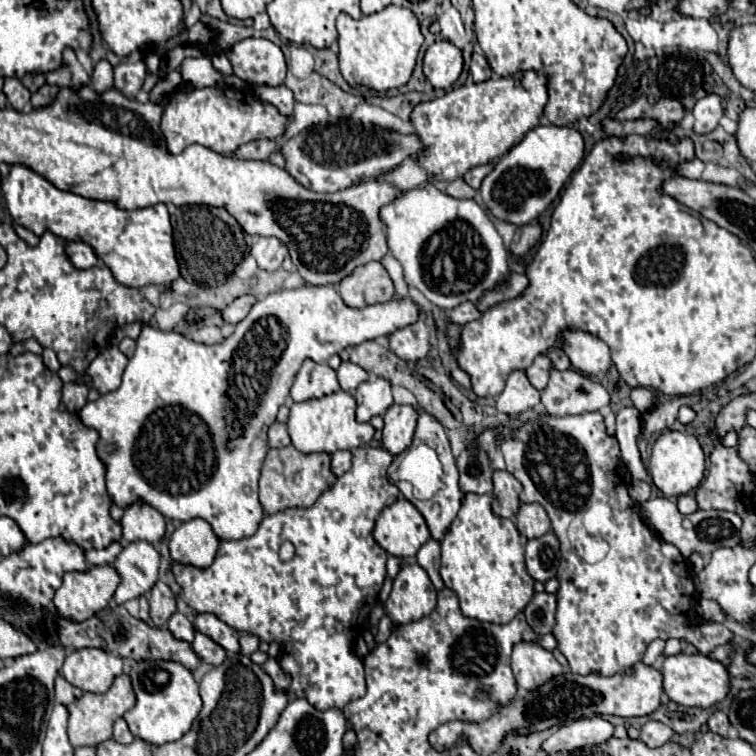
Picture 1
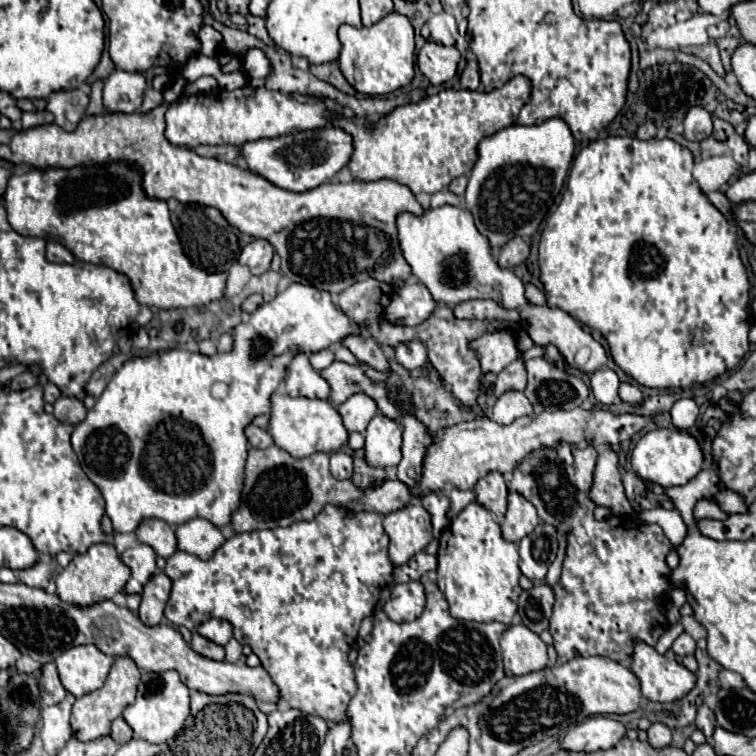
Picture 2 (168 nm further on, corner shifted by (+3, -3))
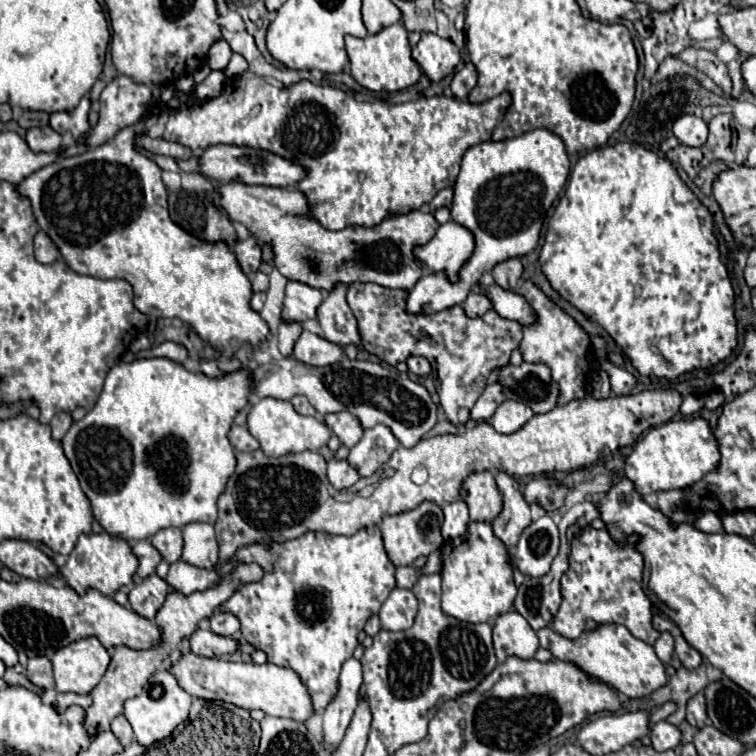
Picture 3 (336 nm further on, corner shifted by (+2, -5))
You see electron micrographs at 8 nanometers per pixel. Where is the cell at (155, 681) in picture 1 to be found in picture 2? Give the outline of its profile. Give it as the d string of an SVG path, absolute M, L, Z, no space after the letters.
M174 670L170 672L142 672L142 680L138 686L136 702L124 708L124 720L134 730L136 738L142 738L150 744L164 744L172 740L178 730L184 726L184 720L190 716L190 696L188 688L180 682Z

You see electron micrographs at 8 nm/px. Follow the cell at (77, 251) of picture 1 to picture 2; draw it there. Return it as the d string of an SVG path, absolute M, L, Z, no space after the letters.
M48 240L48 244L46 244L46 260L48 262L60 262L60 264L72 264L74 256L60 242Z

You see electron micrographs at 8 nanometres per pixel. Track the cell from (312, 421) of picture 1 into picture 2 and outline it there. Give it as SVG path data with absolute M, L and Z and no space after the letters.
M274 394L270 398L270 420L266 426L266 432L274 438L274 444L286 452L290 452L294 458L306 458L308 454L316 452L334 452L346 446L348 432L344 430L344 424L340 422L340 414L336 414L336 408L324 400L310 400L310 398L292 398Z

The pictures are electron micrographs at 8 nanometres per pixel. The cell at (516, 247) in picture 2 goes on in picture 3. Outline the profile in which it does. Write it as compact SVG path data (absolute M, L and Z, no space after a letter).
M509 258L509 260L503 260L495 266L493 270L493 278L499 286L507 288L507 290L515 290L519 278L523 274L523 264L519 258Z

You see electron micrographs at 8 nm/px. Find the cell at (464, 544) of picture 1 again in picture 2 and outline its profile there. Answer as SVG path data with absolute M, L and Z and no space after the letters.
M468 504L442 532L438 548L438 588L444 592L450 614L460 620L490 622L498 620L510 624L522 592L518 568L518 550L500 534L500 526L484 506Z

